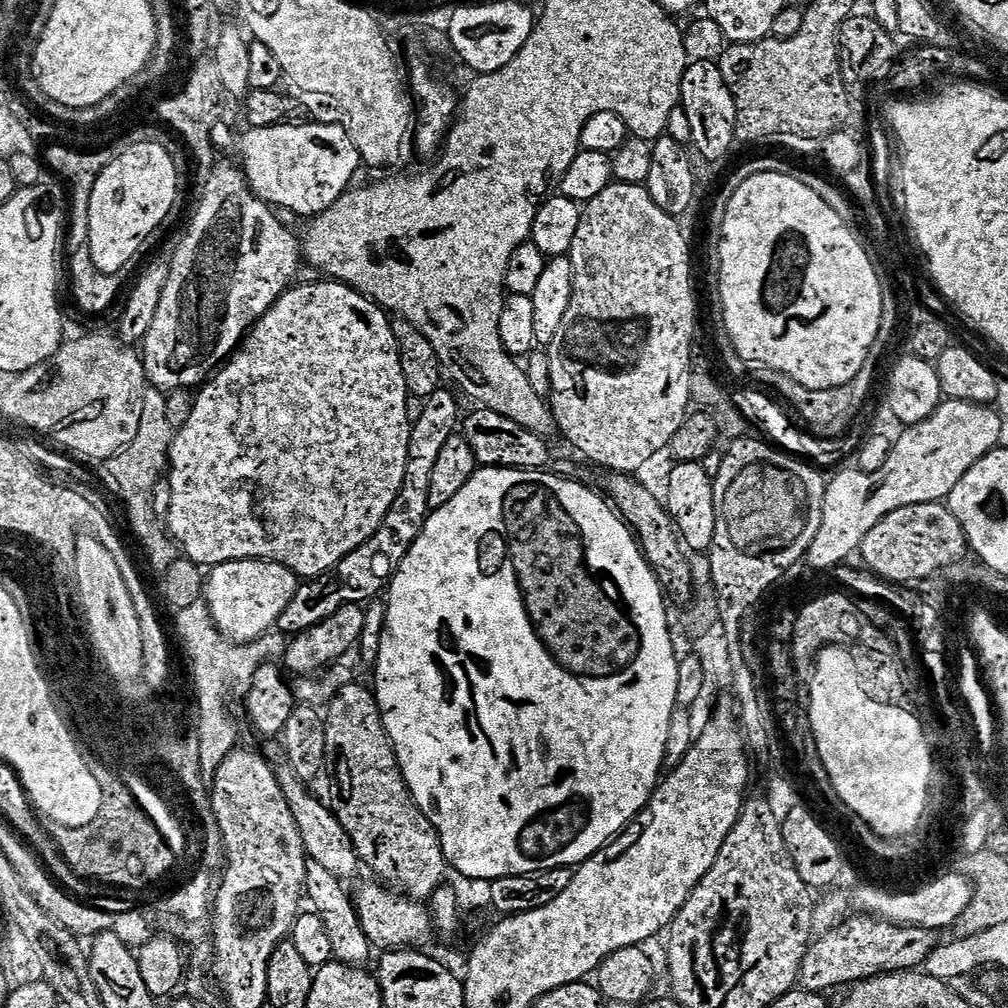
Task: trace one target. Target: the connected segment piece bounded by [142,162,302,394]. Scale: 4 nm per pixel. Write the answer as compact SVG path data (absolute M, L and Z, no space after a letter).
M217 163L207 173L205 180L208 181L204 184L200 205L192 216L192 225L184 241L177 246L176 253L170 256L158 314L154 314L154 322L142 341L142 359L148 383L165 394L173 394L179 388L199 389L232 357L252 327L278 302L282 293L293 287L295 276L300 272L302 244L297 233L295 236L275 216L277 213L252 193L243 167L233 164Z

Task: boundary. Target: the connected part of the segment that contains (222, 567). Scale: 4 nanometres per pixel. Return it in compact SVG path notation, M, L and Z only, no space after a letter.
M239 560L217 564L207 573L203 599L218 630L229 642L249 644L269 635L279 625L282 610L290 606L297 587L296 573L286 566L269 560Z

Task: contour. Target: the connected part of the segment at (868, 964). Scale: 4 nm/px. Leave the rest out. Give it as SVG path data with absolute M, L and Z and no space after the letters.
M867 914L851 915L809 945L800 967L799 985L810 992L823 993L828 988L850 986L885 972L919 969L932 949L926 936L924 928L894 924Z

